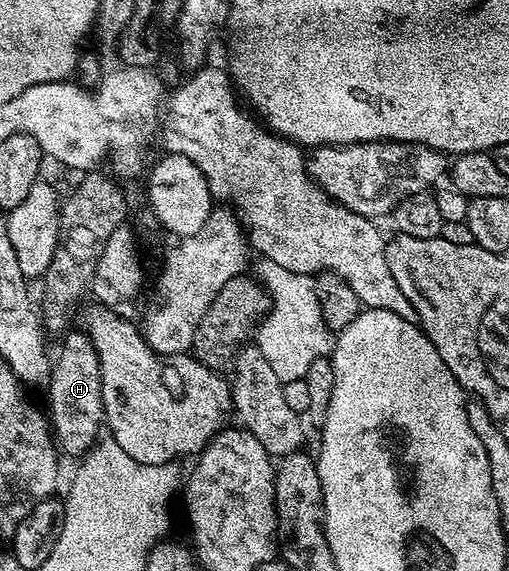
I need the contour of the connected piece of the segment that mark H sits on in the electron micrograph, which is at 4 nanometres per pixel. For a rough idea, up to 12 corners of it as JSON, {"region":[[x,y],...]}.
{"region":[[63,336],[46,384],[61,452],[101,438],[102,369],[92,338]]}

